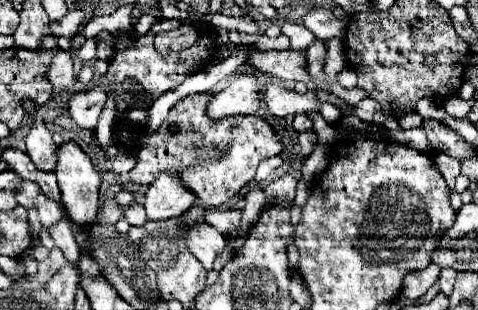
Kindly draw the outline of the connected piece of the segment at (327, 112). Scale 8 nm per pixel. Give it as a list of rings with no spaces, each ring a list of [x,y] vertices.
[[[322,105],[320,113],[322,113],[322,117],[324,117],[330,125],[338,123],[338,121],[340,121],[340,117],[342,117],[342,113],[340,113],[340,109],[338,109],[336,105]]]

